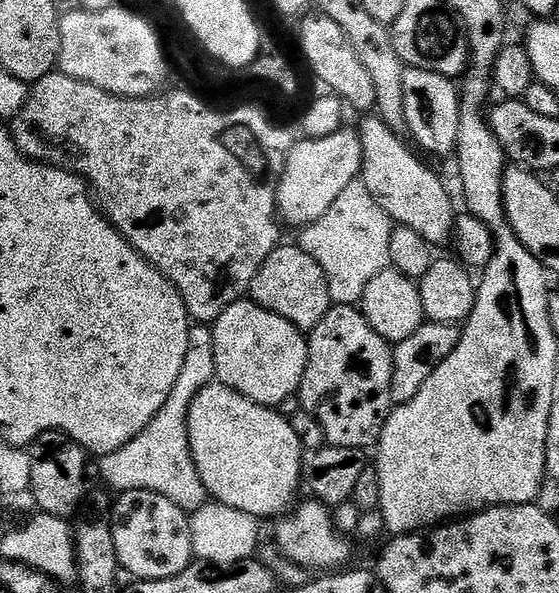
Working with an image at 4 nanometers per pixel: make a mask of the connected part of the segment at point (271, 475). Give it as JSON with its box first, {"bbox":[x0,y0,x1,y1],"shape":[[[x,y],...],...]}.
{"bbox":[189,380,305,520],"shape":[[[218,380],[197,392],[189,408],[189,444],[195,467],[207,486],[208,495],[214,501],[223,502],[260,520],[282,515],[296,501],[299,473],[302,470],[304,473],[305,470],[303,446],[299,443],[299,434],[291,427],[290,420],[282,418],[279,413],[278,409],[262,406],[241,396]]]}

